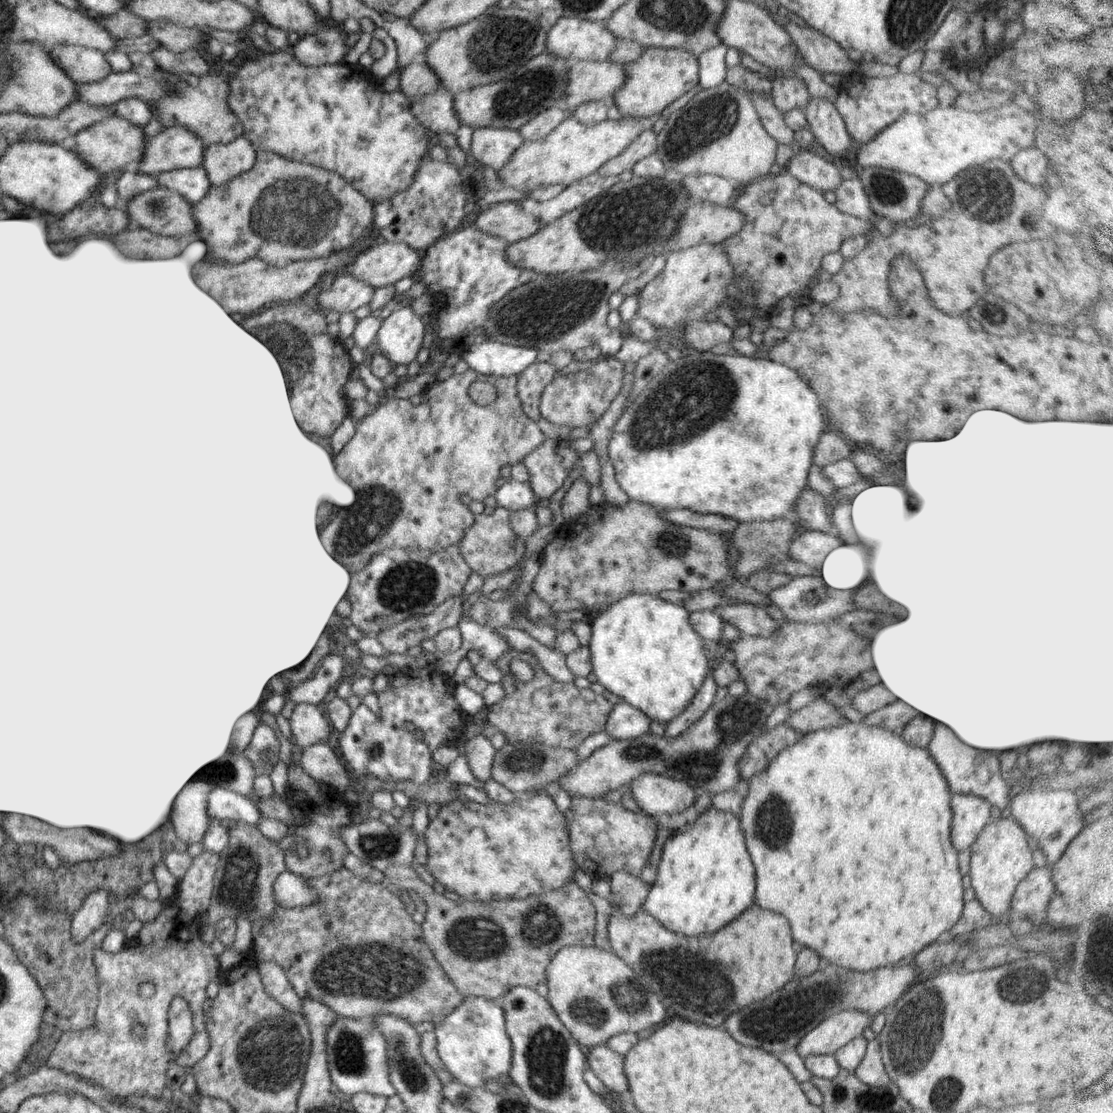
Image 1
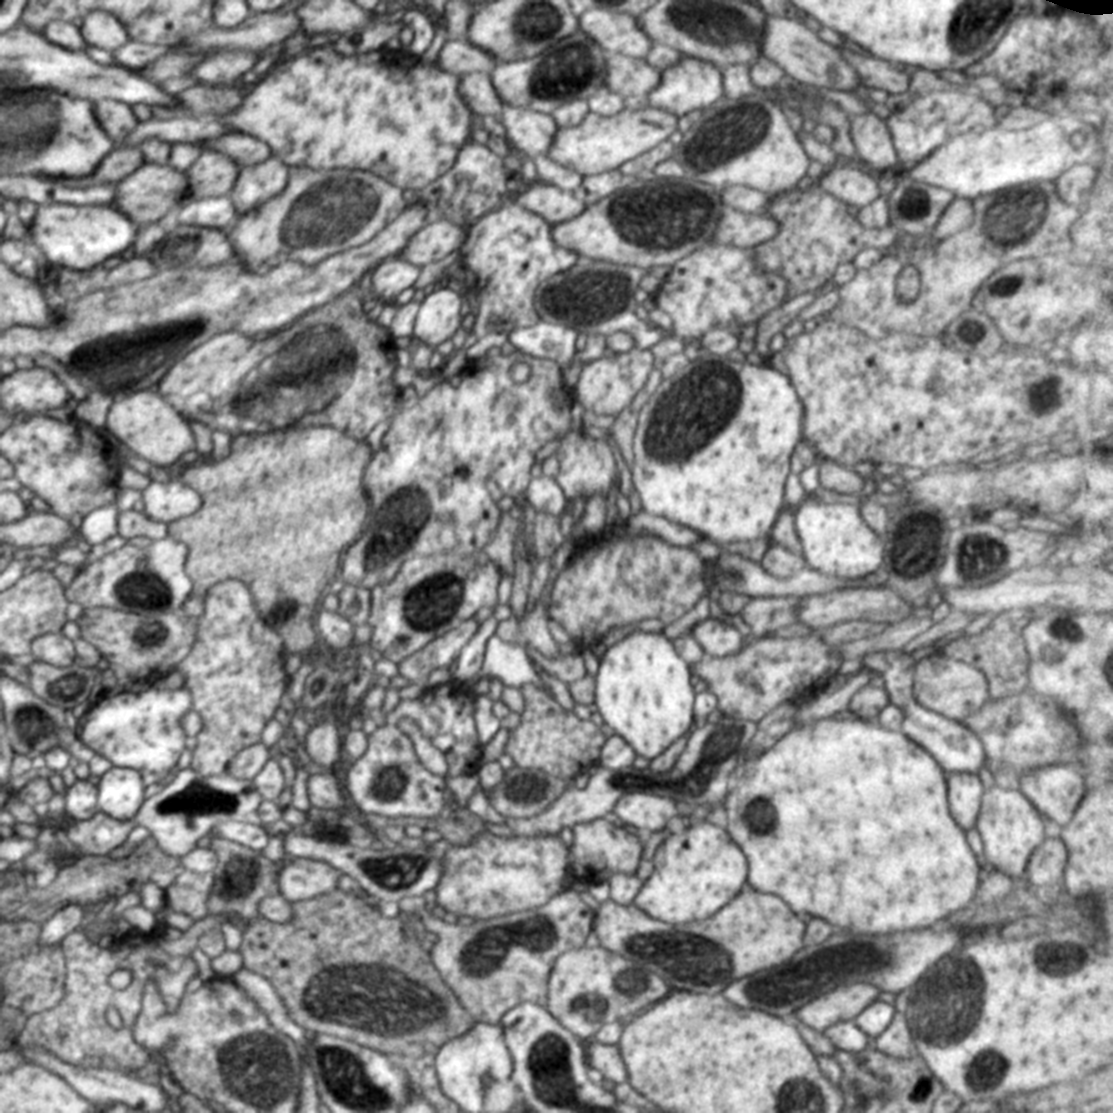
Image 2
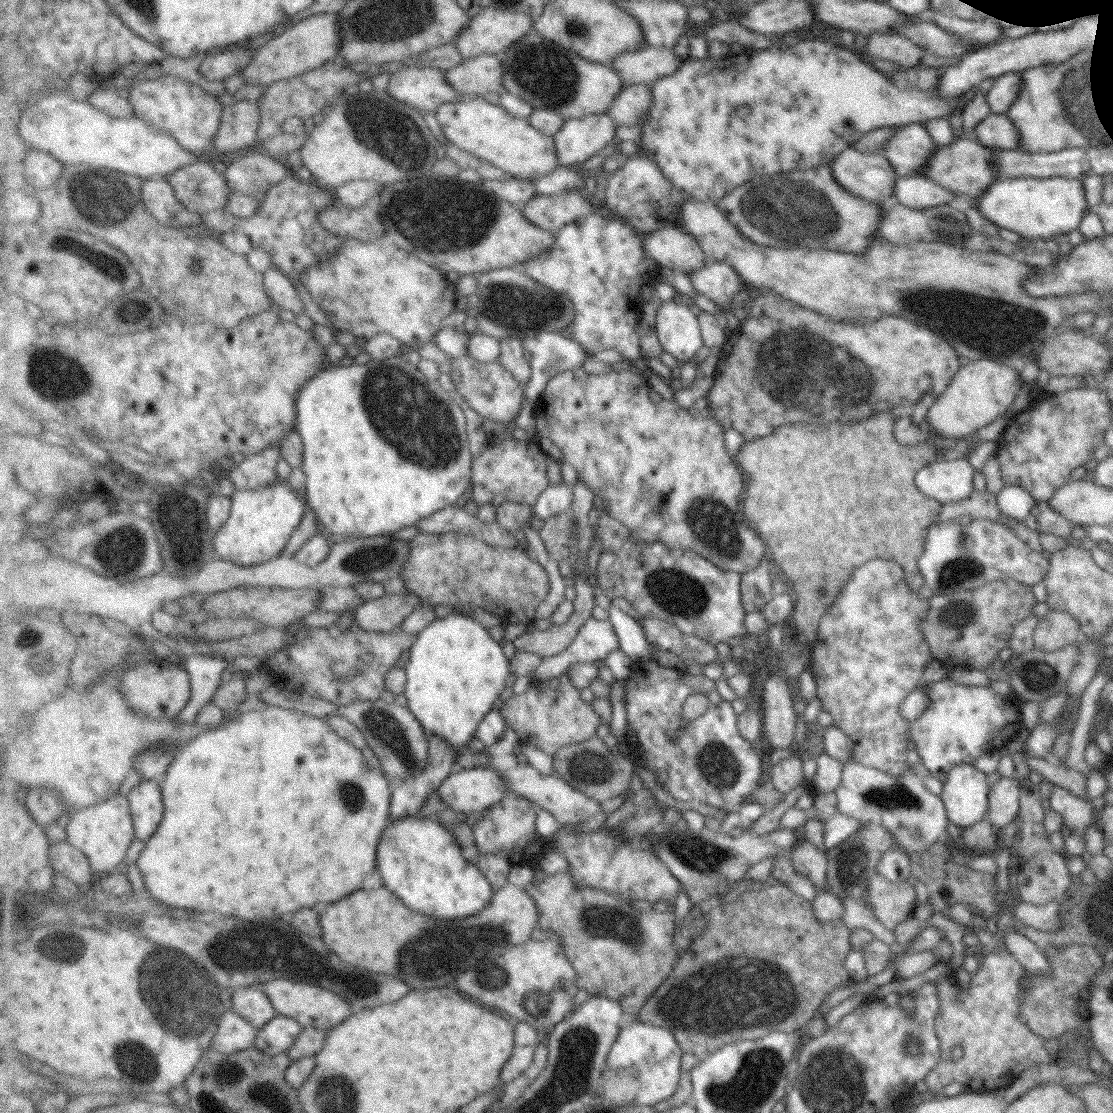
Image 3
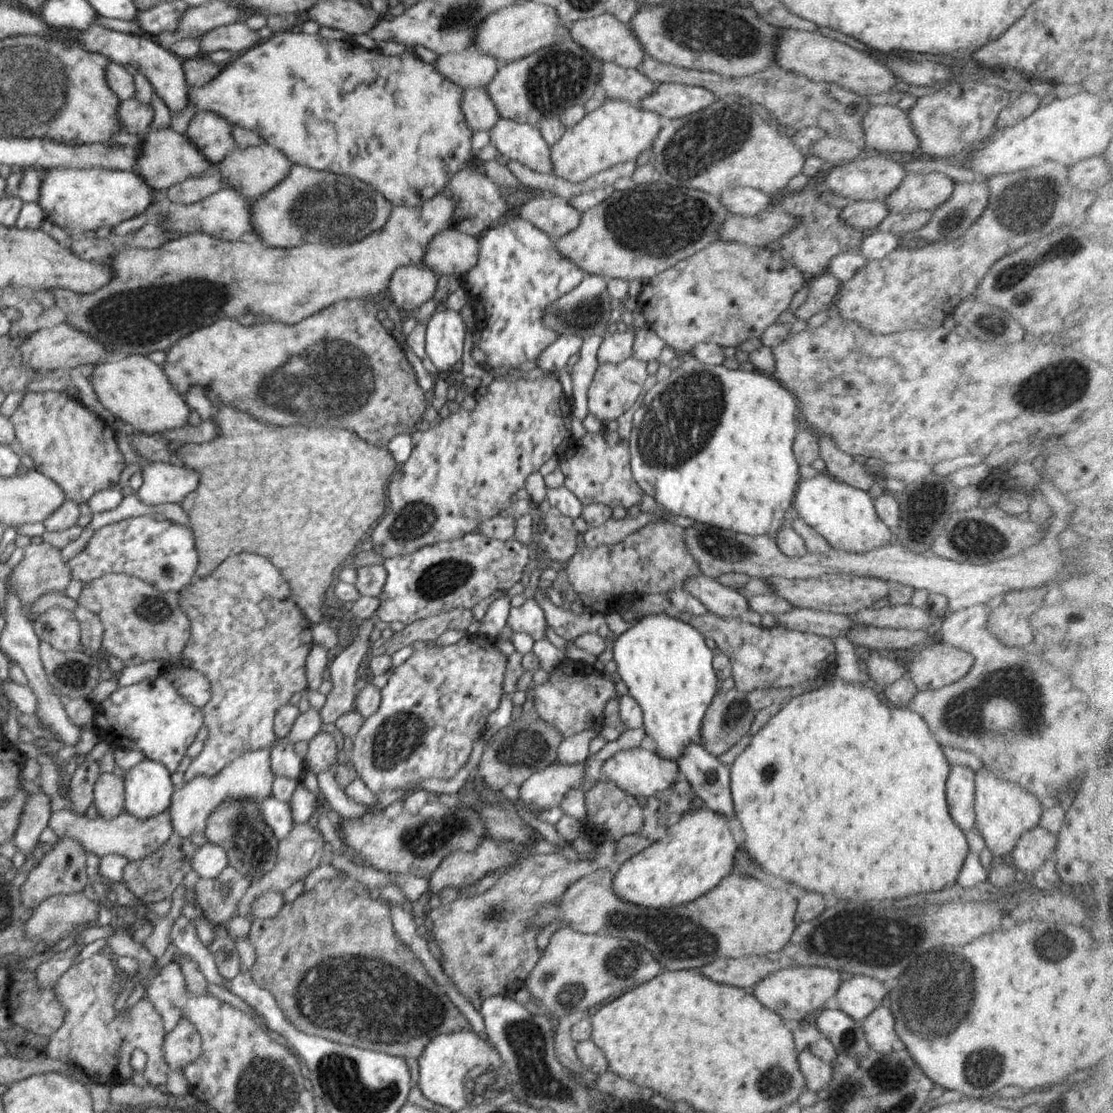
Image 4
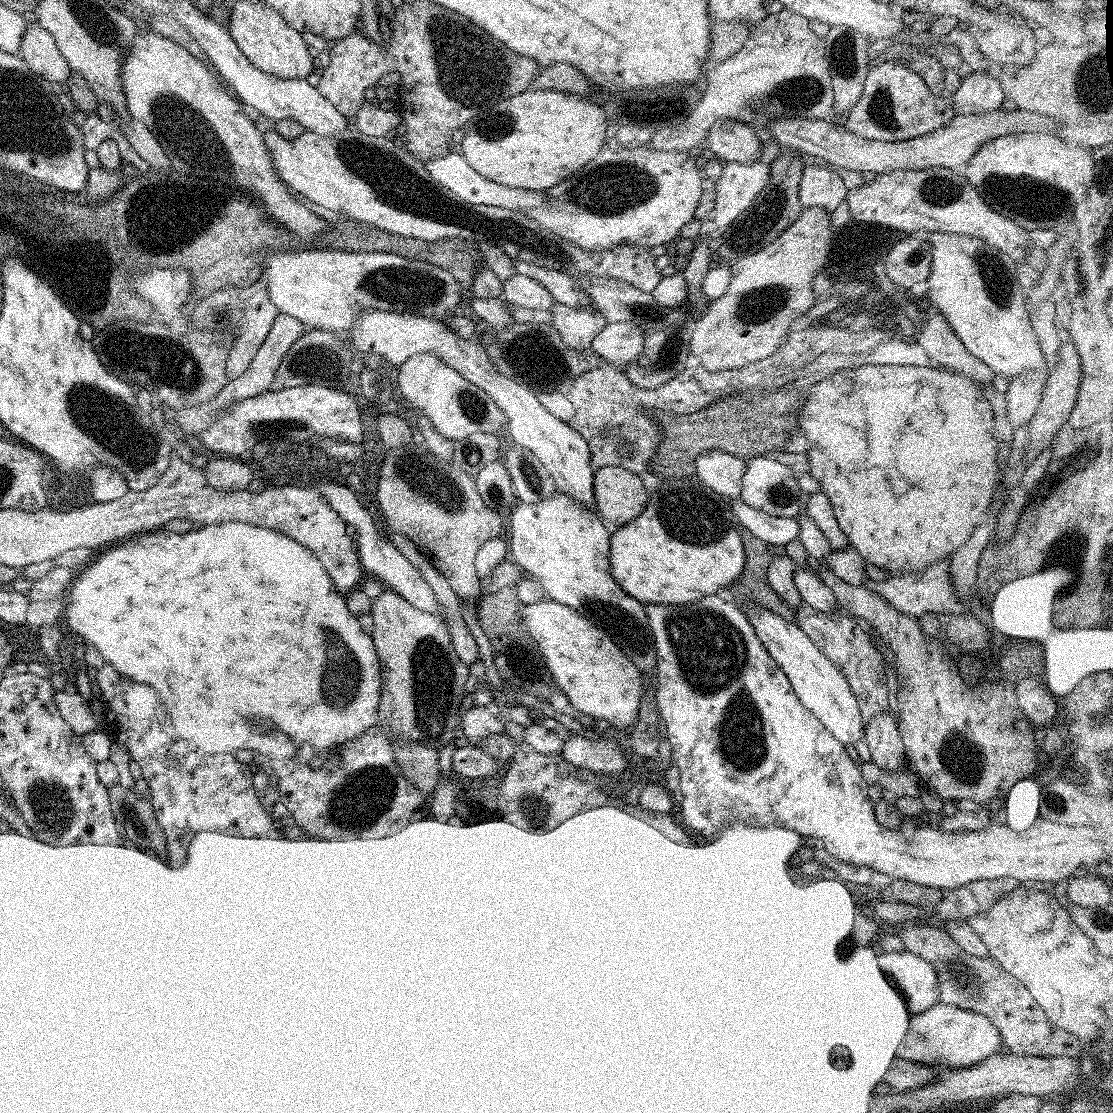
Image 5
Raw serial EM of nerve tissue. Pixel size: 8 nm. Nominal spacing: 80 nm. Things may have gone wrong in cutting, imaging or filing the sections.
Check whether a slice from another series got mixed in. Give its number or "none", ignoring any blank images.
5

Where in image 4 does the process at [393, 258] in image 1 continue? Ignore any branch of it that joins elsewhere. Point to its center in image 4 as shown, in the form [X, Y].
[451, 253]

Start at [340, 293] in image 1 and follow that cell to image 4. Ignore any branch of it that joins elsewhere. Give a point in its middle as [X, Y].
[410, 288]

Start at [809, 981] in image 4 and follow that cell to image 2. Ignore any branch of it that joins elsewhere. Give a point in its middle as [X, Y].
[844, 1005]

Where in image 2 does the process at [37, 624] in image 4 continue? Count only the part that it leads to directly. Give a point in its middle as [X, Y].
[55, 649]

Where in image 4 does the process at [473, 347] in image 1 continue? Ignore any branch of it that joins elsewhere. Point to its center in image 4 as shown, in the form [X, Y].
[553, 361]

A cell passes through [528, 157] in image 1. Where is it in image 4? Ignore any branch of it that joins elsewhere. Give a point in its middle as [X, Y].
[618, 132]

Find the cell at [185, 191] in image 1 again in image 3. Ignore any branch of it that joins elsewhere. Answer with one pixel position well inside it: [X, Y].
[915, 192]

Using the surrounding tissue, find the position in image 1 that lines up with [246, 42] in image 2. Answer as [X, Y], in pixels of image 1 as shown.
[220, 15]

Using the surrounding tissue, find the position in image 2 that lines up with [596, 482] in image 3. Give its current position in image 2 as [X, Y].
[511, 473]

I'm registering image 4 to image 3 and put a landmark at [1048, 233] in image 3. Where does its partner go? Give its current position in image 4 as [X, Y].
[69, 227]

